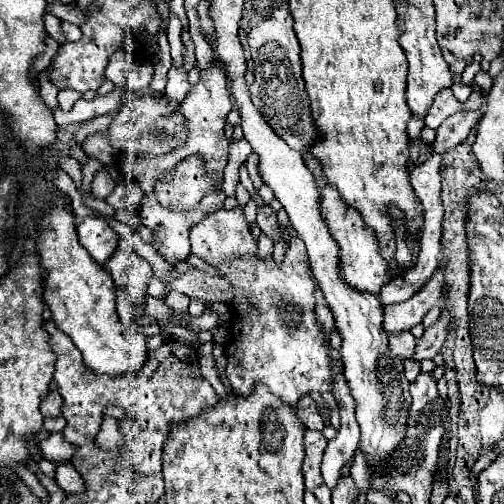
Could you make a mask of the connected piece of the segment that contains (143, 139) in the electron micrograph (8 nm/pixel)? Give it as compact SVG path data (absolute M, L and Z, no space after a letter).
M139 97L124 105L107 127L107 137L111 147L115 149L135 149L139 153L163 155L171 149L183 145L183 117L177 113L179 105L175 105L167 97Z

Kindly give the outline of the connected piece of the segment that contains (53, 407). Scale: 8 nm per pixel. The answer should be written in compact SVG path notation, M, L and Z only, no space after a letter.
M49 391L41 403L41 413L45 417L59 417L61 415L61 397L57 391Z

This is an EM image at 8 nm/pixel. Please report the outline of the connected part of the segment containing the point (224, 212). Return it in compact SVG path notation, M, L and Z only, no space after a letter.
M241 207L235 209L219 209L209 213L203 221L195 225L189 233L191 253L203 259L207 265L219 271L223 279L233 285L231 307L235 307L235 315L231 319L231 343L227 343L227 379L233 391L247 395L257 383L265 383L271 393L279 395L285 403L297 405L301 395L311 391L333 393L333 359L329 355L329 345L323 337L323 325L315 317L315 283L309 275L307 251L301 237L291 237L289 249L281 263L273 257L259 259L257 257L257 239L251 235L251 227L243 215Z

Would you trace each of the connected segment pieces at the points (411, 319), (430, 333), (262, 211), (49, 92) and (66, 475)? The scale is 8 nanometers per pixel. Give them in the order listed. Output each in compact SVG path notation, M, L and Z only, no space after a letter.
M437 269L433 277L427 281L427 285L415 293L409 301L387 305L383 309L383 329L389 335L397 335L403 331L409 331L411 327L419 325L423 315L437 303L443 289L443 273Z
M445 311L445 313L439 317L439 321L437 321L433 327L425 329L423 337L417 339L415 353L413 353L409 359L415 361L415 363L419 363L419 361L423 361L423 359L433 359L433 357L441 351L441 345L443 345L445 337L447 337L449 325L451 325L451 313Z
M263 205L263 207L257 209L257 223L259 223L261 231L267 237L271 237L273 241L277 241L277 239L283 237L283 231L277 225L277 213L269 205Z
M46 68L42 73L39 74L39 93L46 105L51 110L55 110L59 106L57 101L58 89L51 83L51 81L49 81L50 72L51 69Z
M67 461L65 463L57 463L57 467L55 467L55 481L65 493L81 493L85 489L83 479L75 471L75 467L71 463L67 463Z

